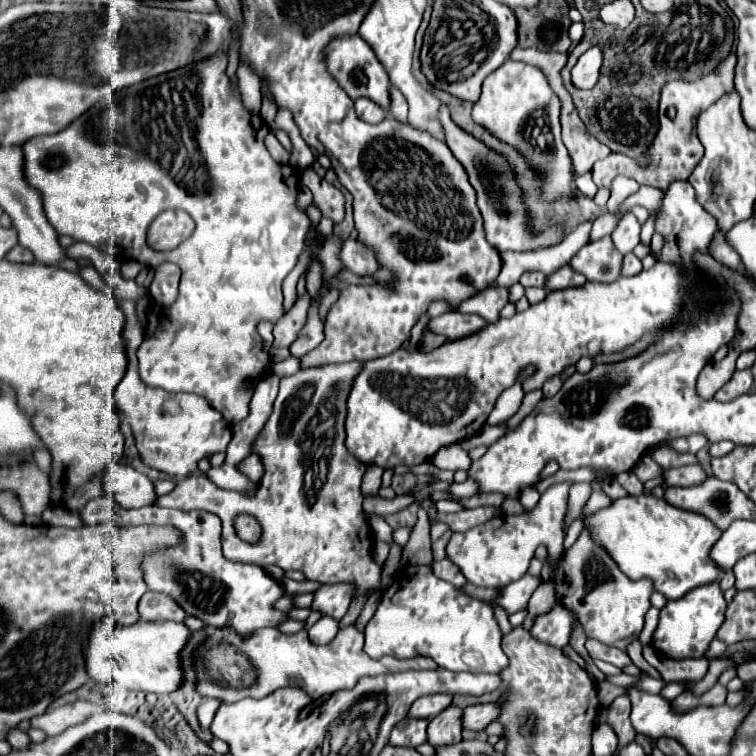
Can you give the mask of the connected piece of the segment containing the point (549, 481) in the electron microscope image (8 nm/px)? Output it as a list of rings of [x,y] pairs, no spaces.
[[[577,469],[577,471],[559,471],[557,475],[553,475],[553,477],[547,477],[545,481],[541,481],[541,485],[539,485],[539,489],[541,489],[541,493],[549,487],[549,485],[553,485],[553,483],[563,483],[563,481],[569,481],[569,483],[579,483],[579,481],[587,481],[587,483],[591,483],[593,479],[597,479],[599,475],[595,473],[595,471],[591,471],[591,469]]]

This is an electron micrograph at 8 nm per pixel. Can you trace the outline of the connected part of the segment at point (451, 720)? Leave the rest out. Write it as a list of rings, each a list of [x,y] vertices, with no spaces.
[[[447,707],[441,715],[433,717],[427,727],[427,741],[433,747],[455,745],[461,741],[461,709]]]

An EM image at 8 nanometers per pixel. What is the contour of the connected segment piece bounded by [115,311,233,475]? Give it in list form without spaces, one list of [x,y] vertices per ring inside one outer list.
[[[135,311],[123,313],[125,315],[125,351],[127,351],[127,371],[121,379],[121,383],[115,389],[115,397],[119,407],[125,411],[133,437],[137,443],[137,449],[145,461],[145,465],[155,467],[159,471],[171,473],[171,475],[189,475],[197,471],[197,463],[209,455],[225,451],[231,441],[231,425],[219,415],[213,407],[207,405],[207,401],[193,393],[169,393],[163,389],[151,389],[147,387],[137,369],[137,347],[143,339],[143,327],[135,325]]]

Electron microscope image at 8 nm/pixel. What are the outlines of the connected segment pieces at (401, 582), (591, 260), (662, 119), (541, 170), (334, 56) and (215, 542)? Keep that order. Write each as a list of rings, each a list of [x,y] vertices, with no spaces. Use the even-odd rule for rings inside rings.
[[[421,565],[411,575],[399,573],[383,591],[381,603],[365,627],[365,651],[375,659],[383,655],[397,659],[425,655],[449,671],[499,673],[507,665],[501,637],[489,603],[461,593],[435,577],[429,565]]]
[[[601,237],[579,249],[571,259],[571,267],[589,281],[615,281],[619,277],[623,255],[613,247],[611,237]]]
[[[731,53],[727,59],[723,59],[715,71],[709,75],[697,79],[697,81],[669,81],[663,91],[661,91],[661,103],[659,103],[659,131],[653,137],[653,143],[647,149],[649,163],[639,165],[637,159],[629,159],[623,153],[611,153],[609,157],[597,161],[591,169],[593,173],[593,183],[601,189],[607,187],[611,189],[611,183],[617,175],[625,175],[635,179],[637,183],[643,185],[653,185],[657,189],[663,189],[675,181],[675,179],[687,179],[687,175],[697,167],[697,163],[703,157],[703,145],[697,139],[695,131],[695,121],[697,117],[713,105],[723,93],[733,89],[733,69],[735,69],[735,53]],[[669,111],[673,113],[669,115]]]
[[[507,59],[485,83],[479,101],[473,105],[473,121],[485,127],[499,141],[515,147],[537,175],[539,199],[543,203],[575,199],[575,173],[569,151],[561,141],[559,99],[553,95],[541,69]]]
[[[347,37],[347,39],[333,41],[329,45],[327,67],[329,67],[331,75],[339,81],[339,85],[343,87],[343,91],[351,99],[367,97],[367,99],[371,99],[373,103],[377,103],[381,109],[385,109],[389,113],[389,105],[391,105],[391,97],[389,97],[389,89],[391,89],[389,75],[385,71],[383,63],[373,53],[373,49],[361,37]]]
[[[109,495],[91,499],[81,511],[85,525],[111,523],[119,525],[175,525],[185,533],[185,543],[161,555],[149,555],[143,563],[145,583],[151,591],[161,591],[173,597],[187,615],[201,619],[211,627],[233,627],[243,639],[265,627],[279,627],[289,619],[287,613],[275,609],[275,601],[285,593],[281,583],[267,575],[265,569],[253,563],[235,563],[221,553],[221,519],[209,511],[179,511],[147,505],[141,509],[123,509]]]

